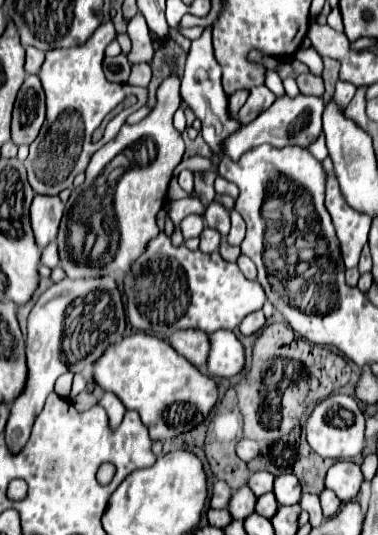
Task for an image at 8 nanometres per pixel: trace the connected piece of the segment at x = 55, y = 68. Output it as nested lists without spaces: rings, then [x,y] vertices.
[[[105,22],[95,30],[95,34],[81,46],[65,50],[49,50],[41,66],[39,78],[47,96],[47,120],[31,144],[27,156],[27,174],[29,184],[37,194],[55,196],[65,188],[71,188],[73,178],[83,172],[99,148],[91,142],[93,130],[101,120],[129,95],[135,95],[141,108],[147,103],[148,90],[128,83],[105,82],[101,62],[105,58],[105,48],[117,36],[113,22]]]

